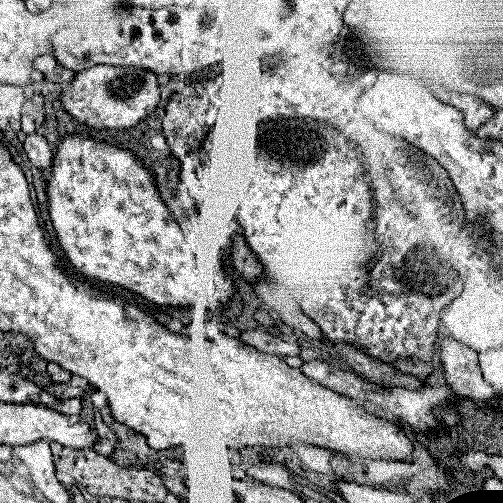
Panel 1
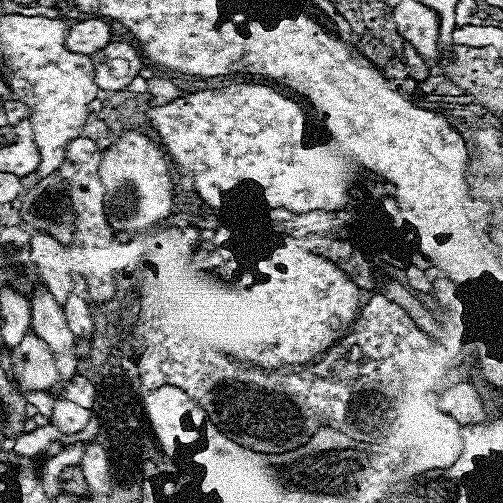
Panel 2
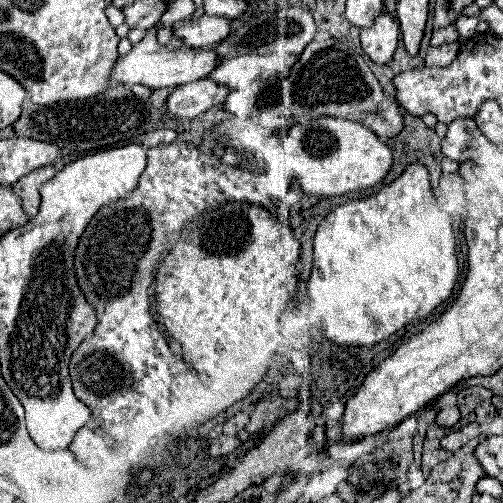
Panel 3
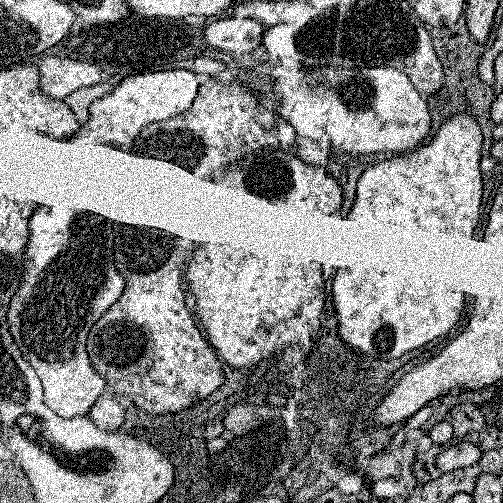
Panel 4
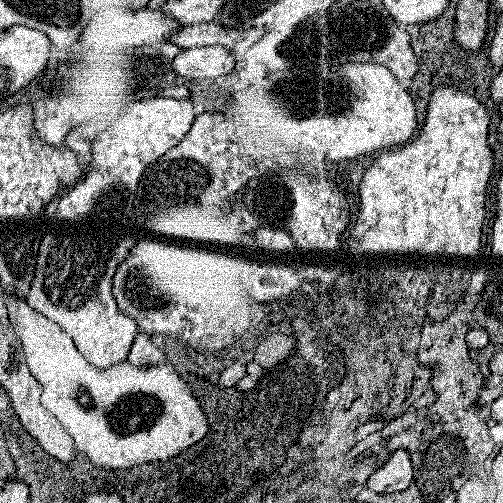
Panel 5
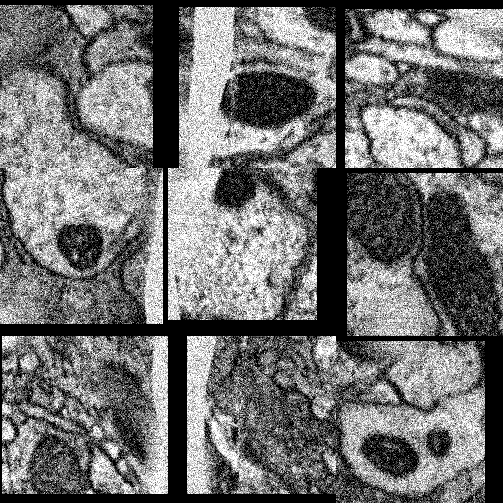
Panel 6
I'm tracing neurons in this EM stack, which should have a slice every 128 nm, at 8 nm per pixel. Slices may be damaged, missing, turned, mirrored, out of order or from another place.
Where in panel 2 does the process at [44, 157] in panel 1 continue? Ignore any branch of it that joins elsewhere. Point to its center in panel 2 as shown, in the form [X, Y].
[165, 88]

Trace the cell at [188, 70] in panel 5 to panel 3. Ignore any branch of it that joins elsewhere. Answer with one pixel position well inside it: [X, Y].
[190, 101]

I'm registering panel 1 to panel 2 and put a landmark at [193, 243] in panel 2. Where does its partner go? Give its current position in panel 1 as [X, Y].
[188, 137]

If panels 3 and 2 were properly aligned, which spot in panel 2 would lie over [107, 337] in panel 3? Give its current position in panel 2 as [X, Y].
[336, 401]

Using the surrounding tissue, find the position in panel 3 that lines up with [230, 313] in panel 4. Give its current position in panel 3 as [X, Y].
[211, 332]

